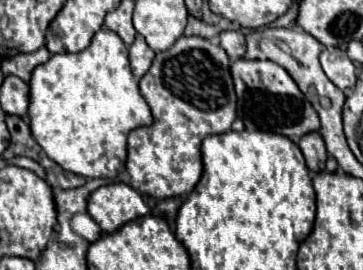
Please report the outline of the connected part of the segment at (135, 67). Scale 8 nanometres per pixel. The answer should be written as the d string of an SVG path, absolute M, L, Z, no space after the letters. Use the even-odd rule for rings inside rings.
M135 36L135 42L129 46L129 62L131 62L131 70L133 76L139 80L149 68L151 62L155 58L155 52L147 46L147 42L143 40L143 36Z

